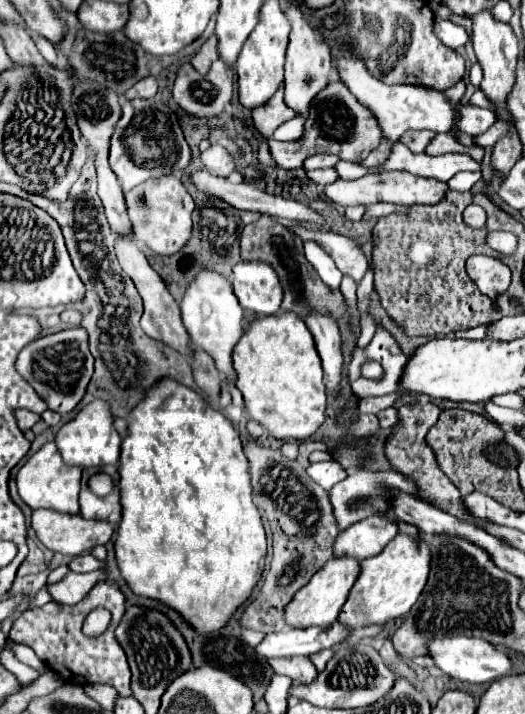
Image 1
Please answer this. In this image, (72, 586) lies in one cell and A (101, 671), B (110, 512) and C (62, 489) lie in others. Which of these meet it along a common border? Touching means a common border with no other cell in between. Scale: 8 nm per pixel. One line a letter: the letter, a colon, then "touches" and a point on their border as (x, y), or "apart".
A: touches (82, 599)
B: apart
C: apart

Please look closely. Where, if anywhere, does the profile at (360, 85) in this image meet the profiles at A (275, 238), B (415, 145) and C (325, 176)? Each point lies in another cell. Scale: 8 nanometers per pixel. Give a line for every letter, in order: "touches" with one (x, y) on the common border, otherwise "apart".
A: apart
B: touches (415, 129)
C: apart

